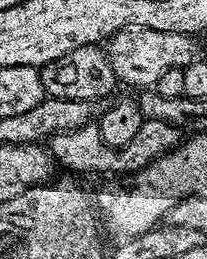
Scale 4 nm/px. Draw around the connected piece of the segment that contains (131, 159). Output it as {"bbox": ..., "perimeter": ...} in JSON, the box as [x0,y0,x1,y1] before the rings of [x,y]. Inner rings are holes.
{"bbox":[48,121,172,176],"perimeter":[[[143,121],[142,130],[126,146],[117,149],[107,144],[104,136],[100,136],[97,125],[81,126],[75,130],[66,130],[55,134],[49,139],[48,149],[59,167],[67,166],[75,175],[86,174],[118,174],[114,176],[129,176],[144,169],[149,162],[159,158],[161,154],[169,154],[172,149],[170,142],[172,127],[167,122]]]}

